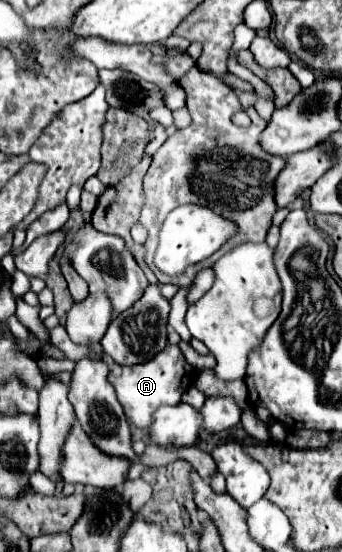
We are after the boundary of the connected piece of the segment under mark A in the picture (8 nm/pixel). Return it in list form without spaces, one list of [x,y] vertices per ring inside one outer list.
[[[167,346],[163,352],[159,352],[151,362],[143,362],[139,366],[119,366],[111,358],[103,356],[103,360],[109,364],[109,382],[113,384],[117,392],[117,400],[121,402],[125,416],[137,426],[137,428],[149,428],[153,412],[163,404],[179,404],[181,394],[185,390],[183,376],[185,376],[185,356],[179,350],[179,346]]]

